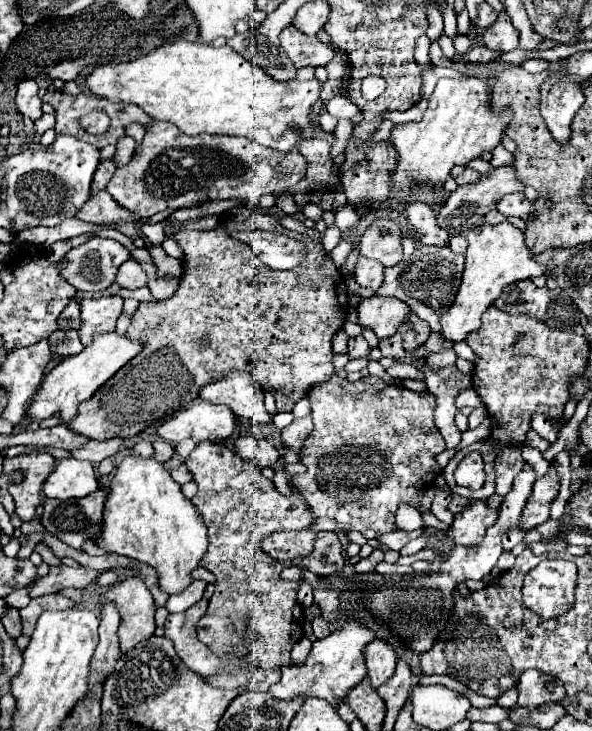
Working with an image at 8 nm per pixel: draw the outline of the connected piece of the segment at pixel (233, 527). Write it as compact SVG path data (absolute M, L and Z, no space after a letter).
M209 441L201 442L196 446L196 448L194 448L194 450L192 450L192 454L186 458L186 466L190 468L190 472L194 474L194 482L198 484L198 494L192 498L192 502L194 502L194 506L198 508L198 512L202 514L204 524L206 524L206 528L208 528L208 550L206 550L206 554L204 554L204 558L202 558L200 566L204 566L206 570L210 570L210 572L216 576L216 592L214 592L214 594L212 594L212 598L210 598L210 604L208 604L206 614L204 614L204 616L200 618L200 622L196 624L198 640L200 640L202 644L206 644L206 646L208 646L208 650L210 650L212 654L216 654L218 658L222 658L226 664L236 664L236 662L240 664L240 660L252 658L252 672L250 672L248 668L242 668L242 672L238 672L238 674L218 672L218 674L208 676L206 680L210 680L210 684L212 684L212 686L216 686L216 688L240 688L240 686L244 686L246 690L254 690L254 692L268 692L268 688L270 688L274 682L278 682L278 678L280 678L280 668L282 668L282 666L290 666L290 650L292 650L294 642L298 642L298 640L302 638L302 634L304 634L304 632L302 632L302 628L300 628L300 624L302 624L304 616L302 616L302 606L300 606L300 602L298 602L298 598L296 598L298 588L300 588L300 582L286 582L286 580L282 580L282 578L280 578L280 572L282 572L284 564L282 564L282 562L274 562L272 558L266 558L266 554L262 554L260 540L262 540L266 534L272 534L272 532L278 532L278 530L302 530L302 528L310 526L310 524L312 524L312 512L310 512L310 506L306 504L306 500L304 500L300 494L294 494L294 496L282 496L282 494L276 490L274 482L272 482L272 480L268 480L268 478L264 478L264 474L262 474L260 467L242 459L225 445L214 445Z

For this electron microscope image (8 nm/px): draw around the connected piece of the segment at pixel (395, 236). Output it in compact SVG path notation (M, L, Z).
M396 210L376 214L372 226L360 238L360 254L378 260L382 266L396 266L402 260L400 222Z

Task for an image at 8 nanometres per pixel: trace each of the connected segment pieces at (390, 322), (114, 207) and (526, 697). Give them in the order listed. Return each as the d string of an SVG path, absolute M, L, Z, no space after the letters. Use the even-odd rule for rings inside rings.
M364 298L358 304L358 326L370 328L378 340L394 334L398 322L406 318L406 310L410 310L398 298Z
M100 190L96 196L92 196L86 206L78 210L76 218L92 224L114 224L130 238L138 236L138 222L134 216L128 210L122 210L122 206L118 206L118 202L114 202L106 190Z
M526 670L518 678L518 704L528 708L538 708L546 702L558 702L558 698L566 696L562 682L550 674L542 674L538 670Z

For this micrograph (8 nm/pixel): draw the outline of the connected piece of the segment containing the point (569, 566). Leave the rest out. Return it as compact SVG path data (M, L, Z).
M562 558L542 560L524 578L526 606L542 618L556 618L574 606L576 564Z

